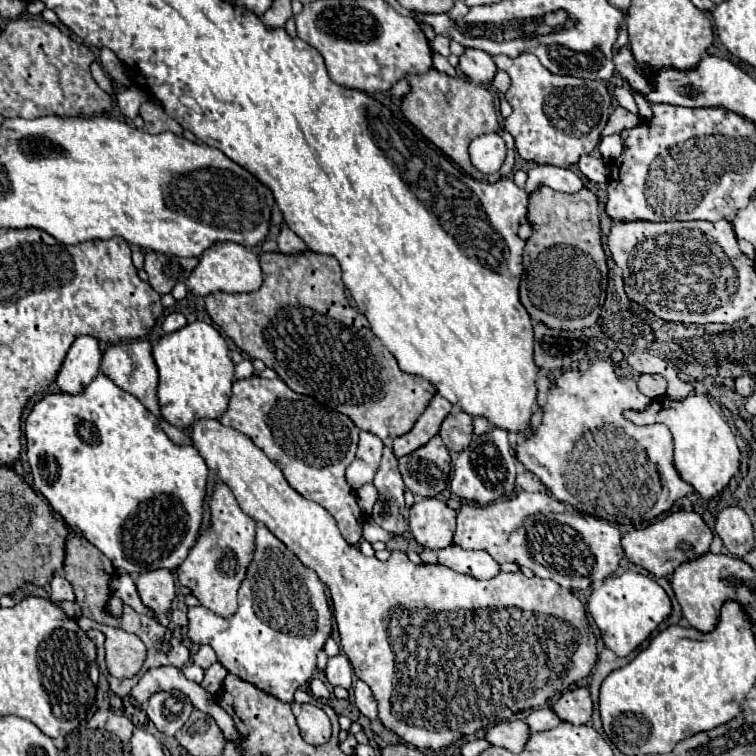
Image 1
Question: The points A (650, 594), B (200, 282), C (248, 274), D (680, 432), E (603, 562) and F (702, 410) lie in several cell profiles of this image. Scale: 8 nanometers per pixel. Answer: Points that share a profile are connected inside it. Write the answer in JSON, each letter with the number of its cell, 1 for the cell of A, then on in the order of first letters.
{"A":1,"B":2,"C":2,"D":3,"E":4,"F":3}

